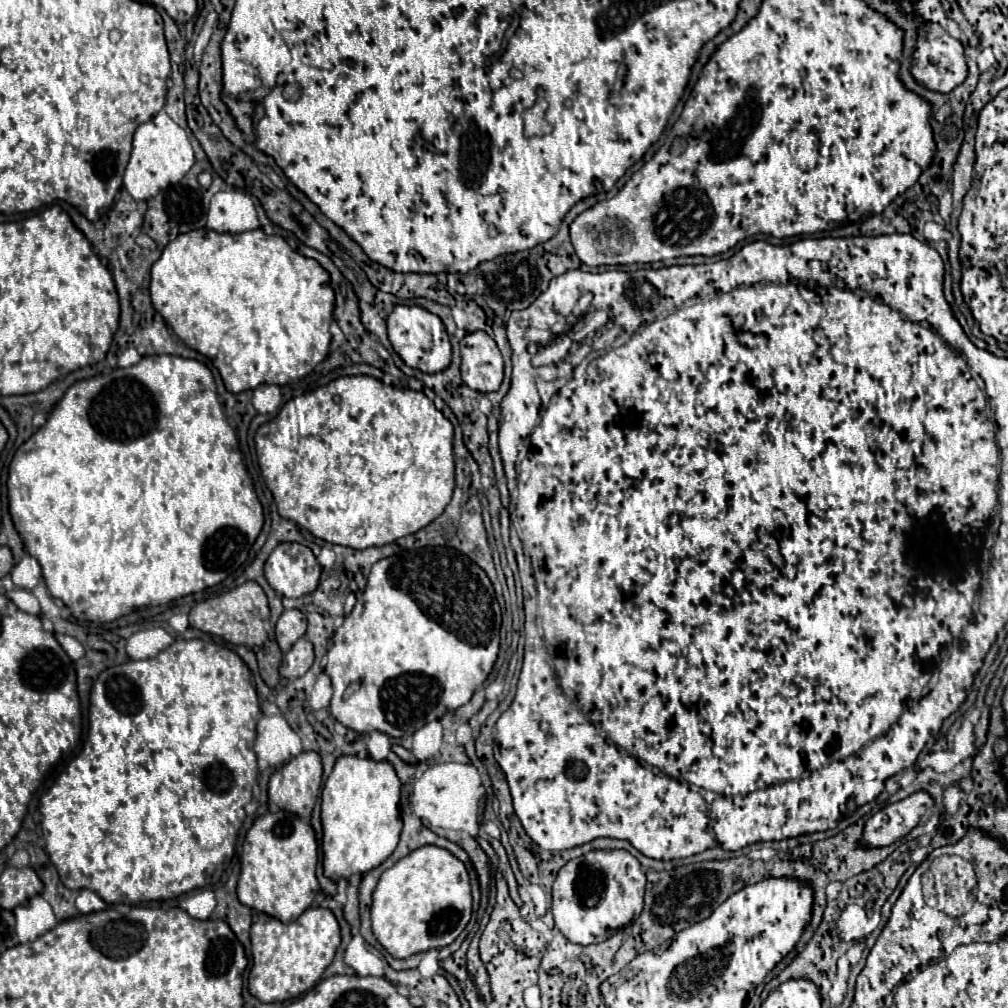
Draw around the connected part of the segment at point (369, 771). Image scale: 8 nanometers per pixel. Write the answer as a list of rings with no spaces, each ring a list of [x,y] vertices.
[[[342,756],[334,764],[322,790],[322,852],[324,852],[324,876],[332,882],[340,878],[350,880],[354,874],[366,874],[378,868],[396,848],[402,820],[400,820],[400,782],[394,768],[388,762],[374,762],[370,758]]]

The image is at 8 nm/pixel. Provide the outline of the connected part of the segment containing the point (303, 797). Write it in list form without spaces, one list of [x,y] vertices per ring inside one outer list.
[[[300,752],[296,758],[292,758],[288,764],[278,768],[268,782],[268,798],[274,802],[280,810],[292,812],[300,816],[304,822],[310,820],[310,814],[314,810],[316,798],[320,794],[322,786],[322,762],[316,752]]]

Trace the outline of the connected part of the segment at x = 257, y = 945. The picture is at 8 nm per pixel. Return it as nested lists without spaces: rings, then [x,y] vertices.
[[[308,908],[292,924],[282,924],[276,918],[258,914],[250,930],[250,942],[252,968],[248,976],[248,992],[264,1004],[286,1002],[316,986],[336,954],[340,944],[340,926],[334,914],[326,908]]]

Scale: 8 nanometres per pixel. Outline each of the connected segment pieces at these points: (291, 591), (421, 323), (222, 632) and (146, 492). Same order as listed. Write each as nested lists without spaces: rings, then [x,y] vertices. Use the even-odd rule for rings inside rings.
[[[286,542],[278,544],[264,564],[268,584],[286,598],[298,598],[318,586],[322,568],[310,548]]]
[[[396,306],[388,316],[388,338],[394,352],[410,368],[422,370],[426,374],[438,374],[450,366],[452,348],[444,324],[438,316],[426,312],[420,306]]]
[[[244,582],[242,586],[230,592],[224,592],[220,596],[214,596],[196,604],[190,610],[190,626],[208,634],[222,636],[226,642],[232,642],[232,644],[246,644],[248,648],[262,646],[264,640],[268,638],[268,632],[272,630],[266,594],[256,582]]]
[[[144,356],[138,364],[128,368],[114,368],[110,374],[100,374],[76,382],[66,390],[62,400],[50,412],[46,424],[38,428],[14,454],[8,468],[8,504],[14,528],[18,530],[24,548],[30,556],[36,556],[42,576],[50,594],[62,600],[72,616],[82,622],[114,622],[136,608],[160,606],[176,598],[200,592],[226,580],[248,558],[248,552],[258,538],[264,522],[262,504],[254,492],[254,484],[242,464],[240,448],[232,426],[228,424],[216,394],[216,382],[208,366],[198,360],[180,356]]]

